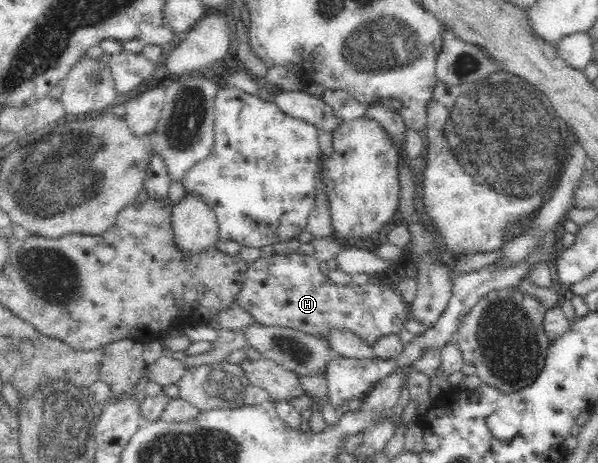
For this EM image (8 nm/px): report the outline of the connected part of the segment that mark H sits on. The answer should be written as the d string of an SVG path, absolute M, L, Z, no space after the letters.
M298 251L286 254L274 252L269 257L260 257L247 263L245 277L240 290L237 292L235 303L250 314L254 323L264 326L293 328L298 332L303 332L328 343L330 343L329 336L332 330L346 330L371 345L383 336L399 334L406 330L406 322L410 318L408 304L392 288L369 282L363 285L354 282L336 284L320 270L320 262L314 254Z

